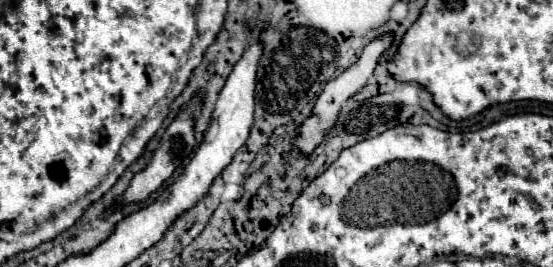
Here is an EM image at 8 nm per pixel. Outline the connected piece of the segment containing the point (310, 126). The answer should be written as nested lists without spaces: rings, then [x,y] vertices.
[[[385,34],[385,36],[381,36],[381,38],[375,38],[373,42],[369,42],[369,44],[365,46],[363,56],[359,58],[357,64],[353,64],[349,70],[345,70],[345,72],[339,74],[335,80],[331,80],[331,82],[325,84],[321,96],[319,96],[317,102],[315,102],[313,114],[299,126],[299,136],[295,138],[295,144],[297,144],[297,148],[299,148],[303,154],[311,154],[313,148],[315,148],[317,144],[321,144],[321,140],[325,138],[325,132],[335,124],[341,104],[343,104],[351,94],[355,94],[359,88],[363,88],[363,86],[369,82],[369,78],[371,78],[371,74],[373,74],[373,70],[375,70],[375,64],[379,62],[379,56],[391,46],[391,40],[393,40],[393,34]]]

